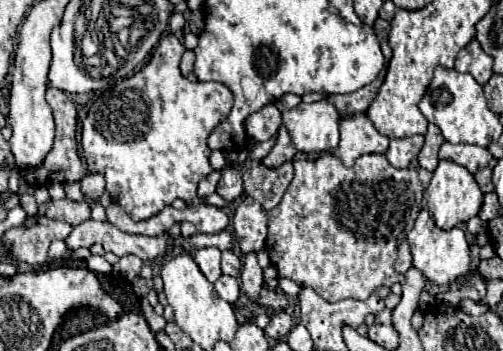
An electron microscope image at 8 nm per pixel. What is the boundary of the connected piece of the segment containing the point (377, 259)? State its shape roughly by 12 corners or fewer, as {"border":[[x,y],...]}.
{"border":[[294,160],[268,210],[280,278],[328,302],[400,282],[416,170]]}

